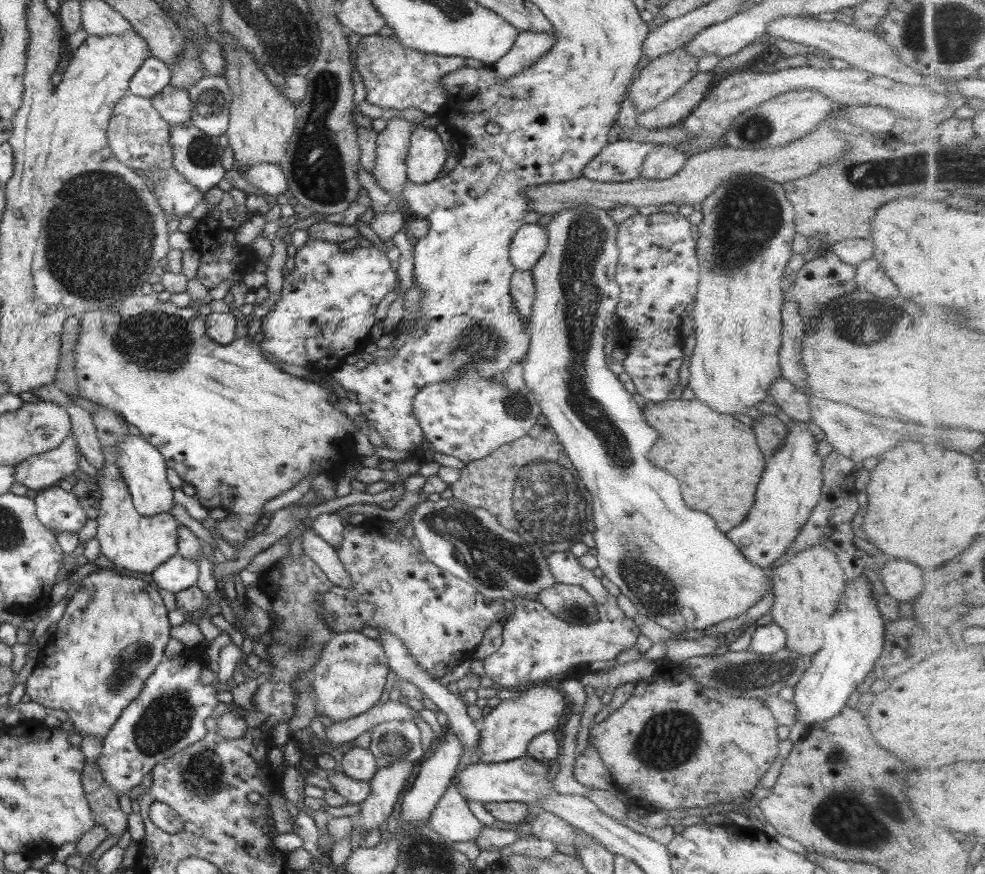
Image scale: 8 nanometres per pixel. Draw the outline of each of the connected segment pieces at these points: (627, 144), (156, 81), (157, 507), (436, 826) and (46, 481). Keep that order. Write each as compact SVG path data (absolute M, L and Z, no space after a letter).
M613 138L584 167L582 174L588 180L605 183L623 183L640 178L642 163L660 145Z
M150 56L132 77L128 93L152 99L170 84L172 70L158 57Z
M128 433L118 443L118 457L116 464L120 468L123 482L128 487L132 496L133 505L142 516L154 516L160 513L168 513L175 506L173 488L167 480L168 467L164 462L164 455L154 445L146 441L141 435L135 436Z
M451 781L429 817L432 829L451 843L476 840L484 825L472 814L468 803Z
M69 435L58 448L31 456L16 465L14 479L34 494L46 487L54 487L80 469L81 457L74 435Z

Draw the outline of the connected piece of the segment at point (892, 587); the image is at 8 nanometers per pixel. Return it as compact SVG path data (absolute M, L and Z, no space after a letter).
M891 559L881 568L886 594L907 607L924 588L922 568L908 560Z

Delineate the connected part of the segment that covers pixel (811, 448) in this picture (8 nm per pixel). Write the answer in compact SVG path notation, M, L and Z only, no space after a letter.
M792 419L786 425L786 438L782 446L765 458L766 470L762 473L756 490L756 502L750 508L748 518L726 534L754 566L769 569L784 555L818 504L824 484L824 460L817 453L817 445L818 441L808 430L808 422Z

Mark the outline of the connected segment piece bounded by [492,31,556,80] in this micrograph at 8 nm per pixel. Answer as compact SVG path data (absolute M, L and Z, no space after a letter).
M518 31L512 50L492 65L498 80L516 76L524 68L530 68L532 64L536 64L555 42L555 36L546 32Z

